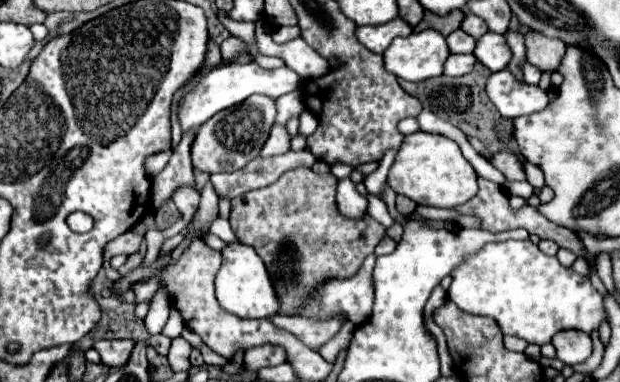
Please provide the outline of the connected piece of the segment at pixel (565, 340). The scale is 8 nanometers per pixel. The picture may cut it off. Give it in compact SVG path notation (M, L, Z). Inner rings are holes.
M562 331L554 335L552 345L556 347L556 355L566 365L582 363L592 355L592 339L582 331Z

